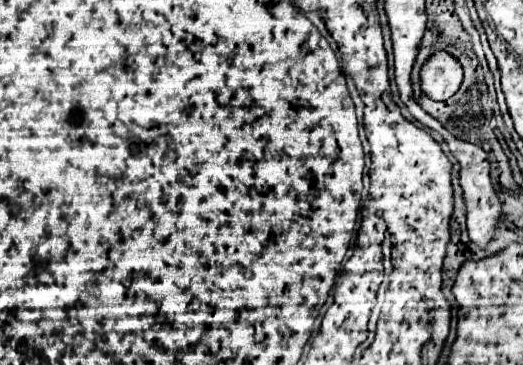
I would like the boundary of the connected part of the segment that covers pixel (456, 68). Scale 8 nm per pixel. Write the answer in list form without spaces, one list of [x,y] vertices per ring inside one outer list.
[[[434,53],[420,73],[422,91],[434,101],[446,101],[462,83],[462,67],[448,53]]]

